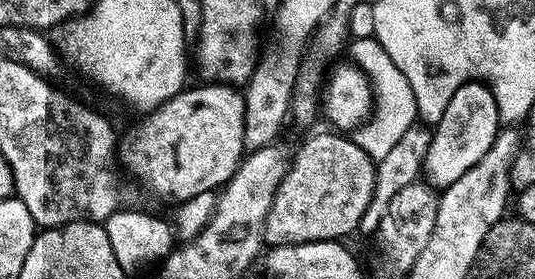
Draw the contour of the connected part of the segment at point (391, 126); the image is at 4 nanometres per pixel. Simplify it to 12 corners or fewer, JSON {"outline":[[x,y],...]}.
{"outline":[[372,36],[347,56],[373,111],[351,139],[378,162],[418,123],[415,94]]}

